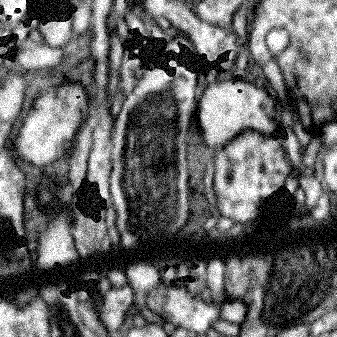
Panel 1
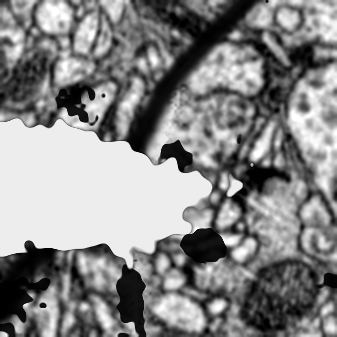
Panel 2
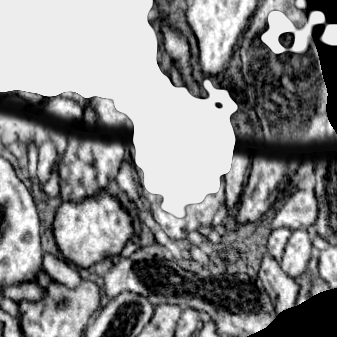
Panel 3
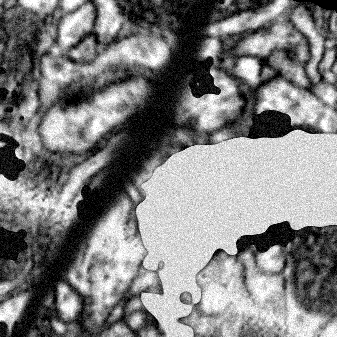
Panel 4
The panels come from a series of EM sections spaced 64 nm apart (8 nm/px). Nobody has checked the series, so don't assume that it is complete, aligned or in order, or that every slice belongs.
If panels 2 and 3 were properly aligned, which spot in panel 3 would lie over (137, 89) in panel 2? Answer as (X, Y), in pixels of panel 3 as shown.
(228, 215)

